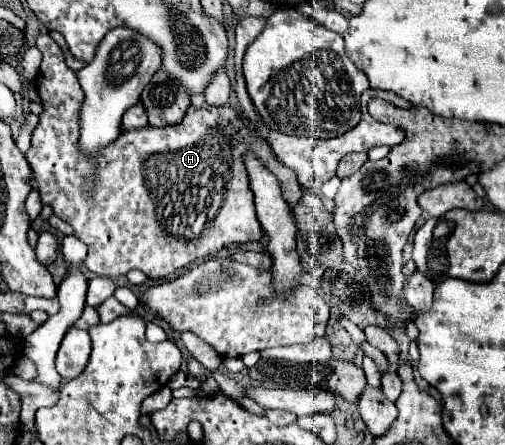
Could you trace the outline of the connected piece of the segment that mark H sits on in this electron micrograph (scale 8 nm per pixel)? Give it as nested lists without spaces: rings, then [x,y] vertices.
[[[42,33],[38,39],[36,39],[36,47],[42,51],[42,65],[40,65],[40,73],[36,77],[36,89],[38,89],[38,95],[42,97],[44,101],[44,111],[42,115],[39,115],[39,123],[32,133],[32,147],[28,149],[26,153],[26,159],[30,163],[30,167],[34,169],[34,175],[36,175],[36,181],[38,181],[38,191],[40,191],[40,197],[42,197],[42,203],[50,203],[54,213],[58,215],[62,221],[70,223],[74,233],[88,245],[88,255],[86,255],[86,267],[96,273],[96,275],[102,275],[102,277],[120,277],[120,275],[126,275],[128,271],[132,269],[138,269],[142,271],[146,277],[150,279],[172,279],[180,269],[192,265],[196,259],[202,259],[202,257],[208,257],[208,255],[214,255],[218,253],[220,249],[224,249],[226,245],[230,243],[250,243],[250,241],[258,241],[262,237],[262,227],[254,215],[254,195],[248,187],[248,175],[246,175],[246,169],[244,169],[244,163],[242,163],[242,155],[246,153],[246,149],[254,149],[254,153],[258,157],[262,157],[262,161],[270,167],[270,171],[274,171],[274,175],[278,177],[278,181],[282,183],[282,193],[286,195],[286,201],[290,203],[290,207],[294,203],[298,203],[302,199],[302,189],[300,185],[296,183],[296,175],[294,171],[290,171],[288,167],[284,167],[282,163],[278,163],[274,157],[272,157],[272,151],[268,147],[268,143],[264,143],[256,131],[252,131],[250,127],[246,127],[238,113],[232,109],[232,107],[202,107],[198,111],[194,111],[192,107],[188,109],[186,117],[182,123],[174,125],[174,127],[164,127],[164,129],[154,129],[154,127],[146,127],[146,131],[130,131],[130,133],[124,133],[116,139],[116,143],[112,143],[106,151],[102,151],[102,167],[98,171],[98,187],[94,189],[94,203],[86,203],[80,195],[80,189],[82,189],[82,179],[86,177],[86,171],[90,171],[90,167],[86,167],[86,159],[82,159],[82,155],[78,155],[78,103],[82,103],[82,89],[80,89],[80,83],[74,75],[72,69],[66,67],[64,63],[64,53],[60,51],[60,47],[52,41],[52,37],[48,33]]]

